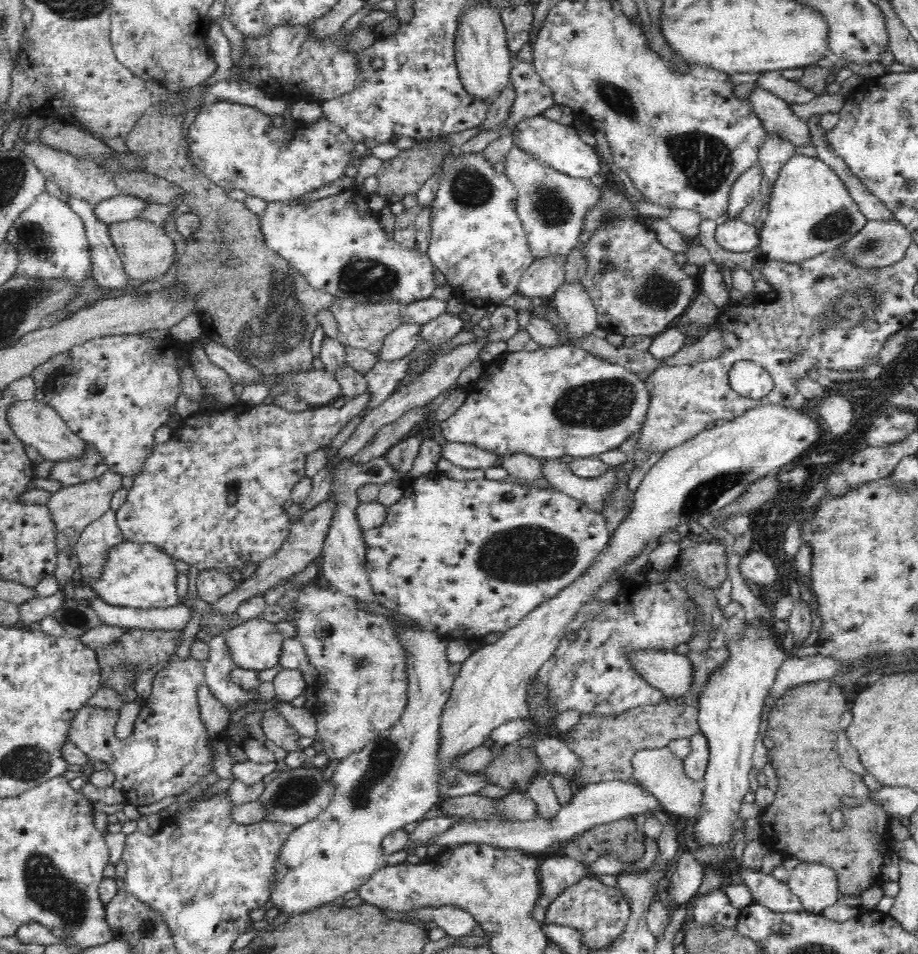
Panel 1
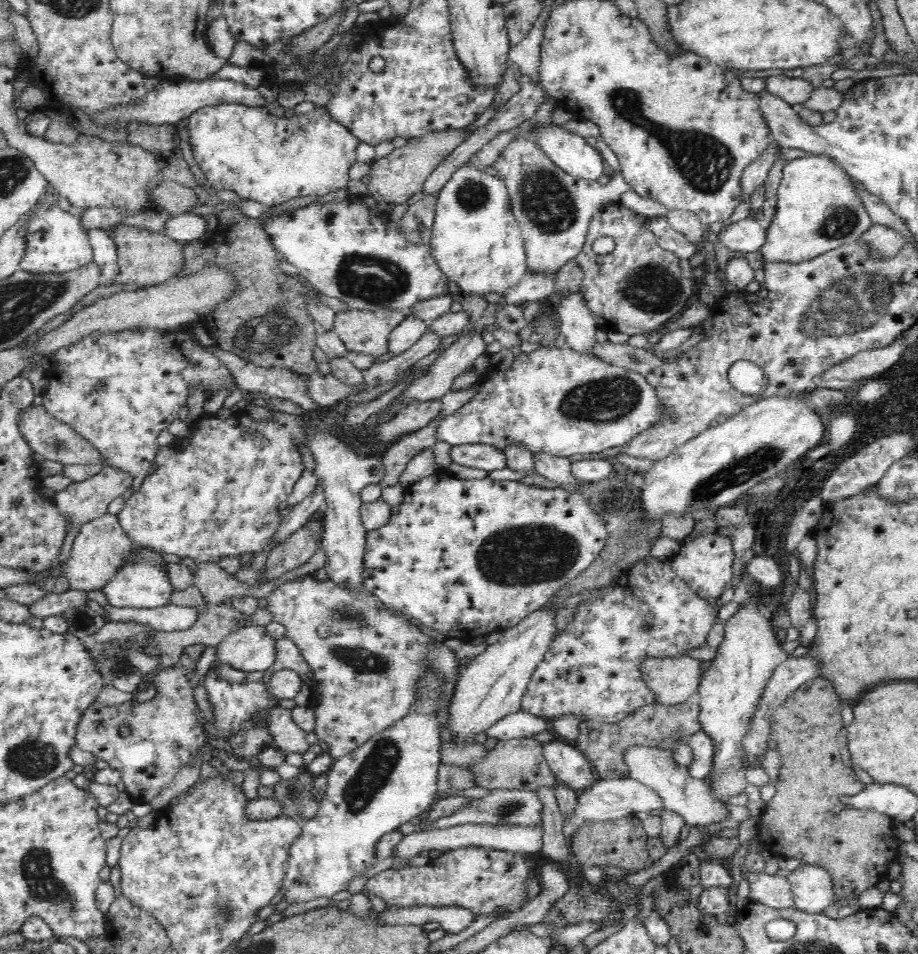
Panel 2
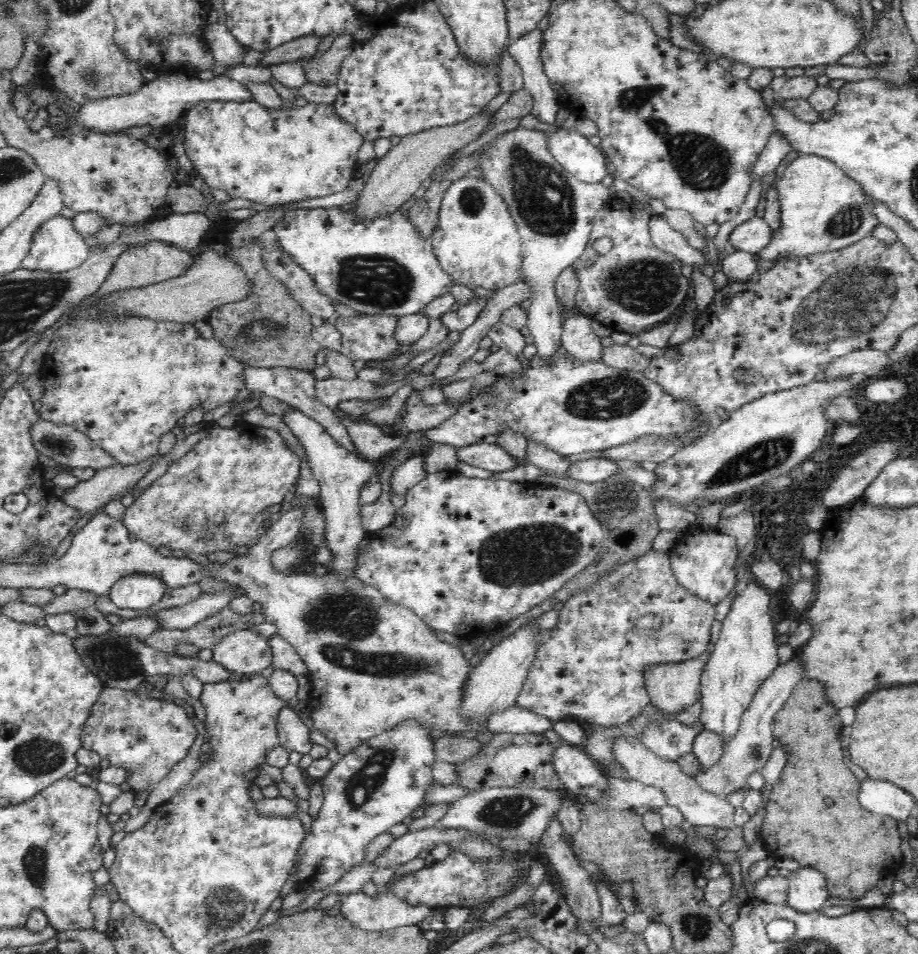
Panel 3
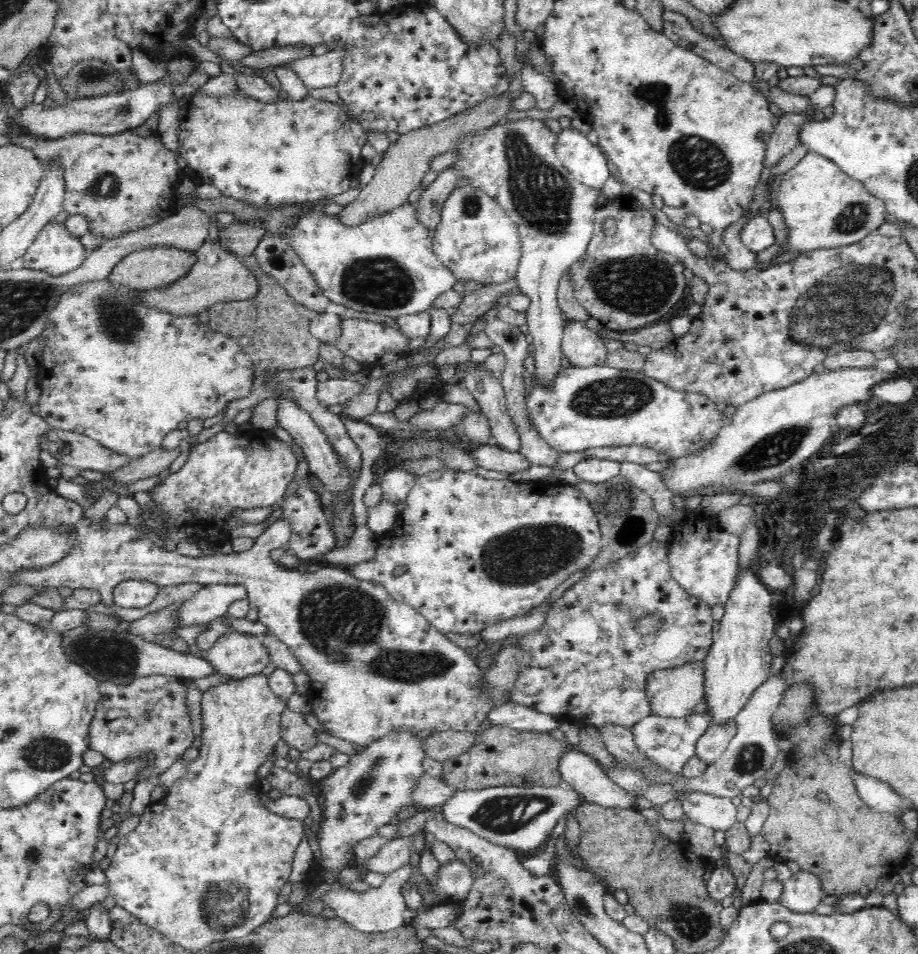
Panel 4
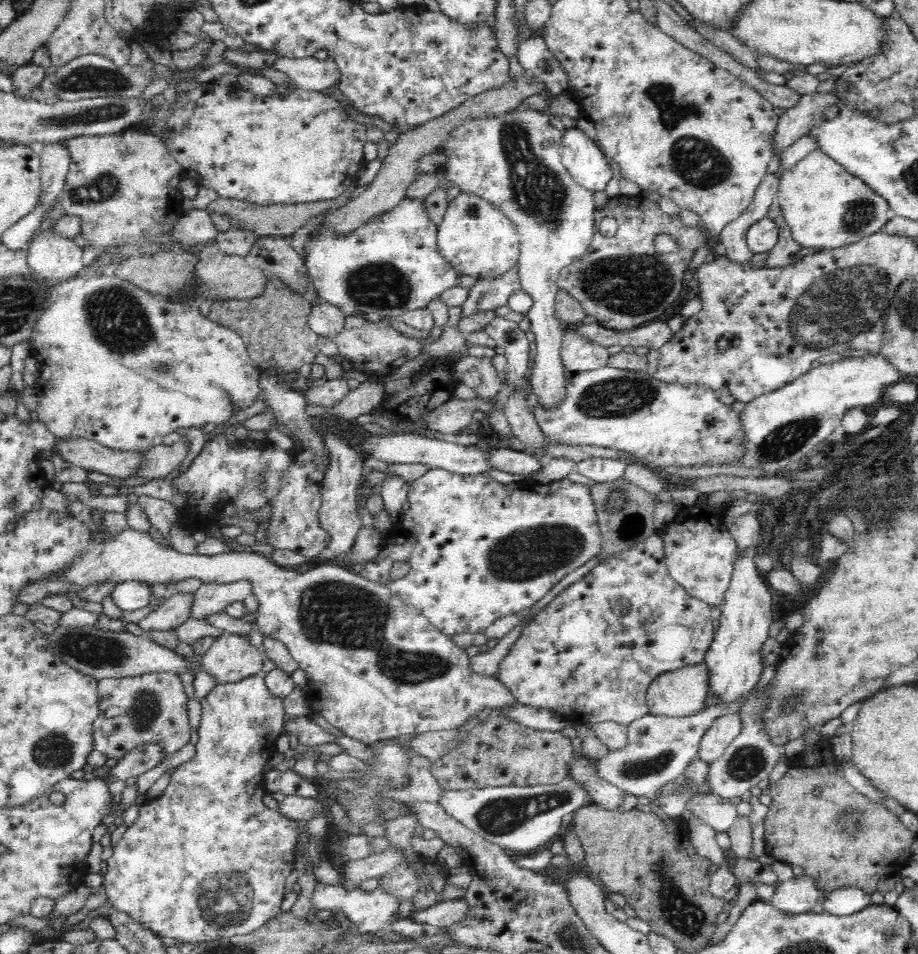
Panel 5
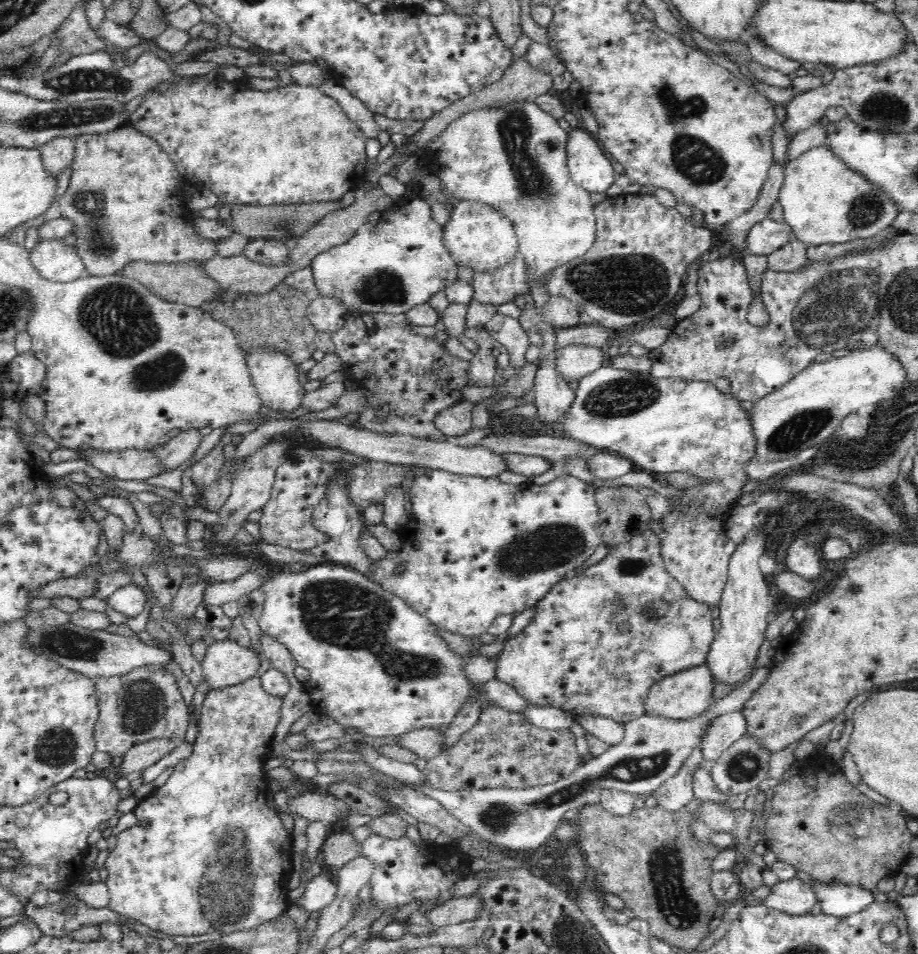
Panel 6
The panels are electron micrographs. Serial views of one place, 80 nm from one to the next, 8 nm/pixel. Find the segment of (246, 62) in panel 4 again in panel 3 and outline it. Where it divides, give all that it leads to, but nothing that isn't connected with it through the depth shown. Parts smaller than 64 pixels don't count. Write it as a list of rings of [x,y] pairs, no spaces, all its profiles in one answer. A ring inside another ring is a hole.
[[[304,37],[295,41],[284,43],[278,48],[267,50],[260,58],[260,64],[264,67],[272,64],[282,64],[282,62],[296,62],[302,58],[310,58],[318,50],[320,38]]]

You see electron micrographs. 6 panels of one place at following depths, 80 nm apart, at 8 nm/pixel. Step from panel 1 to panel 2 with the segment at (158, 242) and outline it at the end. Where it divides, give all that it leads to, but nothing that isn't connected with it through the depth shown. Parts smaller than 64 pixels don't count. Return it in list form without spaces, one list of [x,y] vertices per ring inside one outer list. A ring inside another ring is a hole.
[[[116,225],[113,234],[117,248],[117,273],[111,282],[113,287],[123,289],[154,286],[178,277],[180,270],[184,268],[186,259],[183,246],[171,238],[166,238],[162,233],[129,225]]]

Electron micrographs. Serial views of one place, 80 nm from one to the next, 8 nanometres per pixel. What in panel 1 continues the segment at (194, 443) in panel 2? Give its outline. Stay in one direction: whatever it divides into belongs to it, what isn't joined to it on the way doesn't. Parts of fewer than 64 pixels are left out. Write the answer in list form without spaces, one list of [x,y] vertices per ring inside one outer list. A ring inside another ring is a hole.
[[[365,391],[364,394],[358,394],[354,398],[345,398],[346,404],[342,408],[333,408],[330,405],[322,407],[313,406],[305,412],[292,413],[286,411],[276,404],[266,405],[261,403],[259,405],[245,405],[238,402],[232,408],[224,412],[218,412],[213,416],[207,418],[199,418],[194,415],[186,419],[180,420],[180,430],[173,430],[170,440],[165,444],[157,444],[154,452],[148,456],[144,470],[134,478],[133,486],[127,494],[125,504],[116,511],[117,523],[124,535],[124,538],[130,542],[138,542],[141,545],[154,545],[156,548],[169,554],[173,559],[183,560],[190,566],[196,568],[199,572],[204,570],[216,569],[220,571],[230,572],[242,570],[246,566],[246,562],[252,562],[258,566],[264,559],[271,557],[284,542],[288,536],[291,526],[289,526],[289,519],[291,518],[284,510],[283,505],[291,499],[290,493],[294,485],[302,478],[304,474],[304,464],[306,457],[310,452],[316,451],[326,444],[330,445],[333,439],[341,431],[341,429],[354,417],[364,412],[367,405],[372,399],[372,394]]]

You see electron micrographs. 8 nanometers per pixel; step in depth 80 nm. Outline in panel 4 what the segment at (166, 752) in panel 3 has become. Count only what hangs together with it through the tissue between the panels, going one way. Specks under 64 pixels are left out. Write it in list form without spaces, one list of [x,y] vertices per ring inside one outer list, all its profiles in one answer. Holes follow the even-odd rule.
[[[153,674],[133,678],[127,683],[99,682],[99,693],[100,700],[88,732],[90,748],[102,753],[113,763],[127,760],[128,757],[154,753],[154,766],[137,780],[147,779],[148,774],[160,776],[192,746],[195,736],[190,715],[186,713],[186,684],[178,677]],[[110,708],[124,709],[128,716],[107,719],[106,714]]]

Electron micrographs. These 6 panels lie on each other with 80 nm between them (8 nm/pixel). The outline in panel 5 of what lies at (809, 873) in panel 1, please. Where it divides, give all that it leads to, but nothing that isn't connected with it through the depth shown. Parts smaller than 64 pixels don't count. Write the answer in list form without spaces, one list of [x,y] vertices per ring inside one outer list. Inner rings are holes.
[[[795,876],[786,882],[777,883],[771,904],[774,908],[788,914],[810,913],[822,892],[812,878]]]

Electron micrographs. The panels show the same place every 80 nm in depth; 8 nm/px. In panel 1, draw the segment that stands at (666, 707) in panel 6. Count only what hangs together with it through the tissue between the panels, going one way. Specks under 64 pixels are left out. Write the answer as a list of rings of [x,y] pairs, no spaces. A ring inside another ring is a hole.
[[[664,650],[641,651],[631,657],[632,666],[640,676],[657,688],[662,700],[680,700],[692,690],[694,665],[686,655]]]

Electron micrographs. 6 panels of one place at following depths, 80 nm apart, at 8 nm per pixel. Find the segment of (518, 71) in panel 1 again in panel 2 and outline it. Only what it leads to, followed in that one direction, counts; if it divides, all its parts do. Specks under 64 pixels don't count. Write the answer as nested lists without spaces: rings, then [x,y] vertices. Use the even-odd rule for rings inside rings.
[[[523,76],[522,80],[520,80],[522,86],[520,90],[513,94],[500,108],[497,109],[497,113],[494,118],[491,119],[485,126],[478,128],[474,132],[470,134],[470,138],[468,140],[464,140],[462,145],[457,146],[450,156],[447,156],[432,172],[429,174],[429,177],[424,182],[424,188],[420,192],[420,195],[435,193],[436,191],[440,192],[441,188],[450,180],[452,174],[456,173],[462,166],[466,165],[469,158],[477,151],[482,148],[485,144],[488,144],[497,134],[505,130],[510,130],[511,128],[517,127],[519,124],[525,122],[526,120],[533,119],[534,113],[540,103],[545,99],[545,94],[543,94],[544,88],[539,88],[539,86],[535,86],[533,82],[527,77]]]

